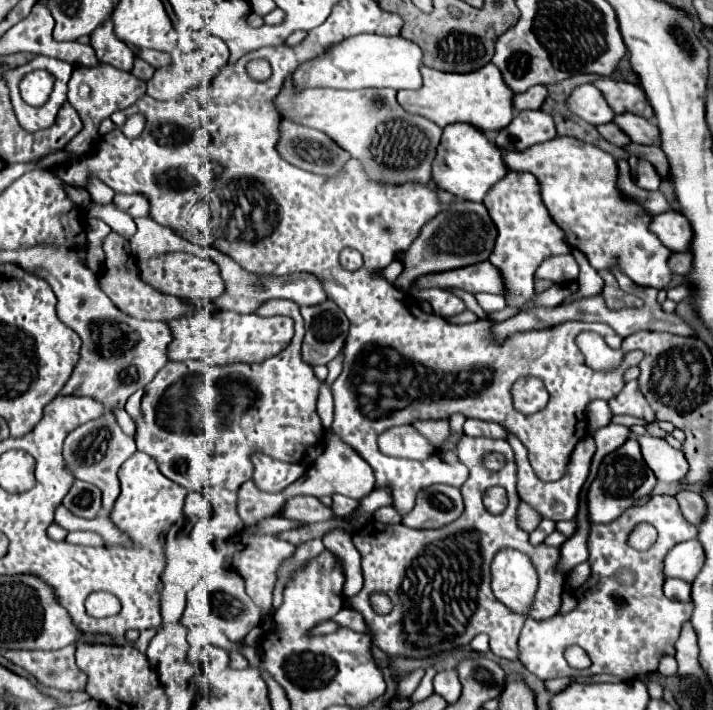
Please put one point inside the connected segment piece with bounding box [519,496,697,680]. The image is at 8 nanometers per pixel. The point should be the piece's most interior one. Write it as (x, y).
(624, 622)

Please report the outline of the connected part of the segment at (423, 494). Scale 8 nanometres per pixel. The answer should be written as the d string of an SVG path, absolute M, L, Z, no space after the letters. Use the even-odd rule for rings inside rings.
M429 486L417 494L415 508L403 516L409 528L441 528L463 514L463 498L455 486Z

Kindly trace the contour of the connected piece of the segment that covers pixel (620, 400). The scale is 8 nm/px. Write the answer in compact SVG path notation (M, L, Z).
M635 380L625 384L625 388L619 392L619 396L609 400L609 406L611 406L613 414L629 414L629 416L637 416L647 422L653 422L653 410L645 402L643 394L637 390Z

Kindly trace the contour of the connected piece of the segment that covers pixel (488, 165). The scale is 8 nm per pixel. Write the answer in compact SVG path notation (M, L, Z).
M457 122L443 130L441 146L437 148L437 158L433 162L433 180L439 188L455 194L463 200L483 202L487 190L497 184L507 174L507 166L503 162L503 152L495 146L479 128Z

